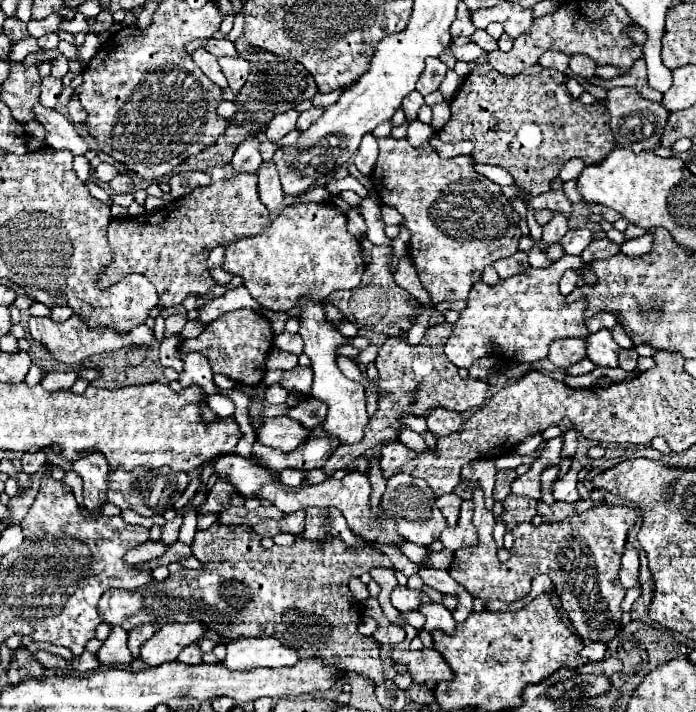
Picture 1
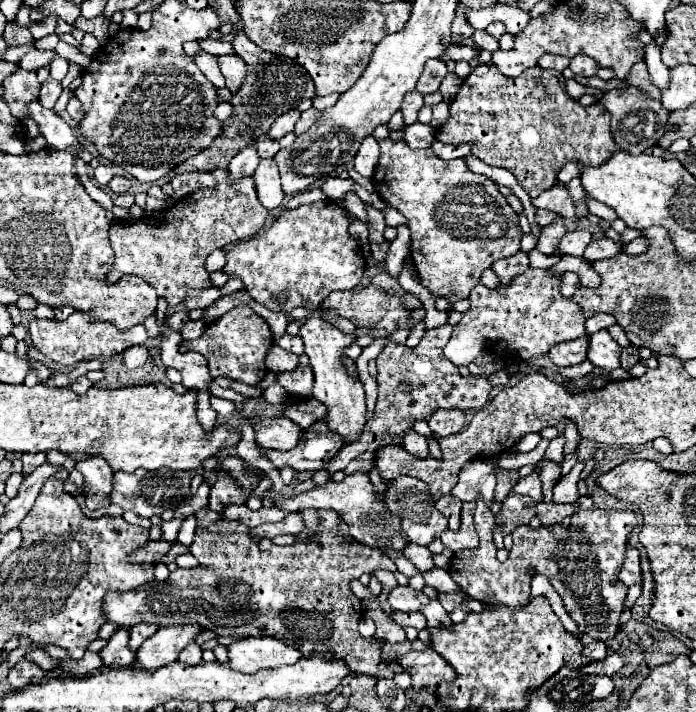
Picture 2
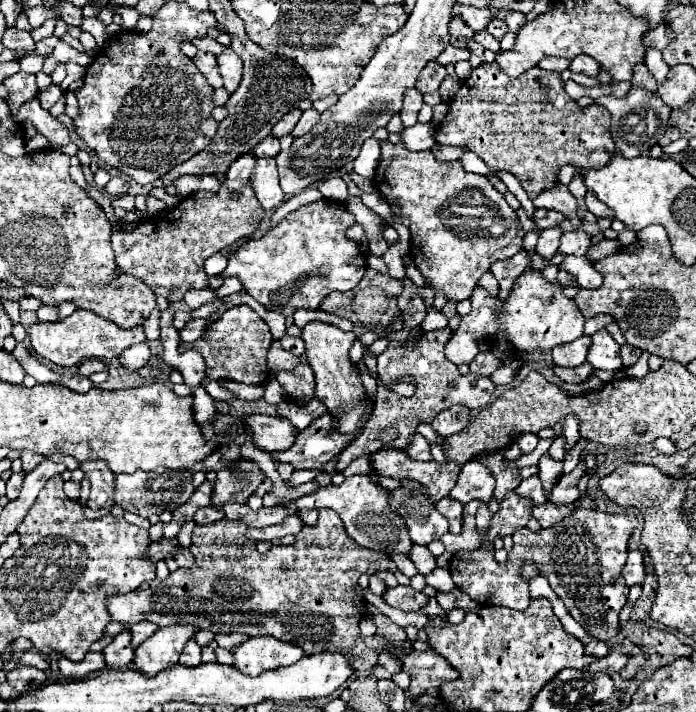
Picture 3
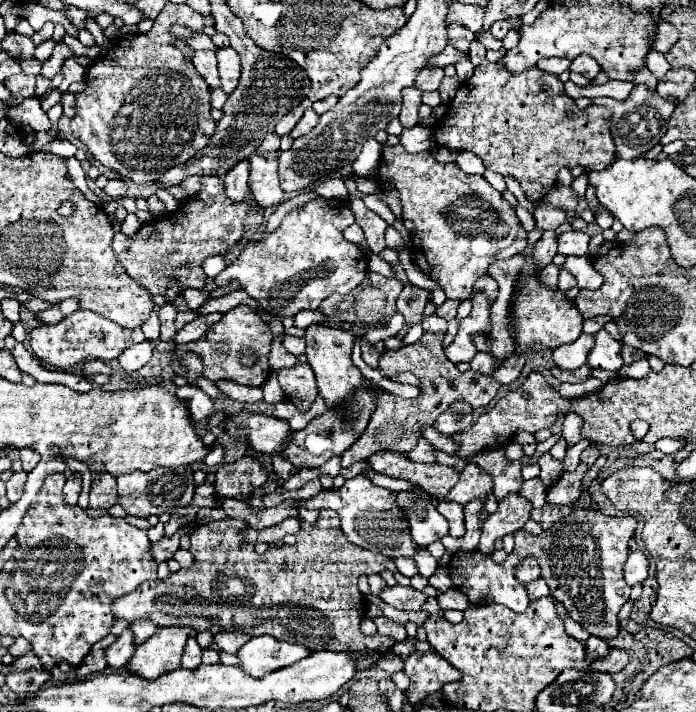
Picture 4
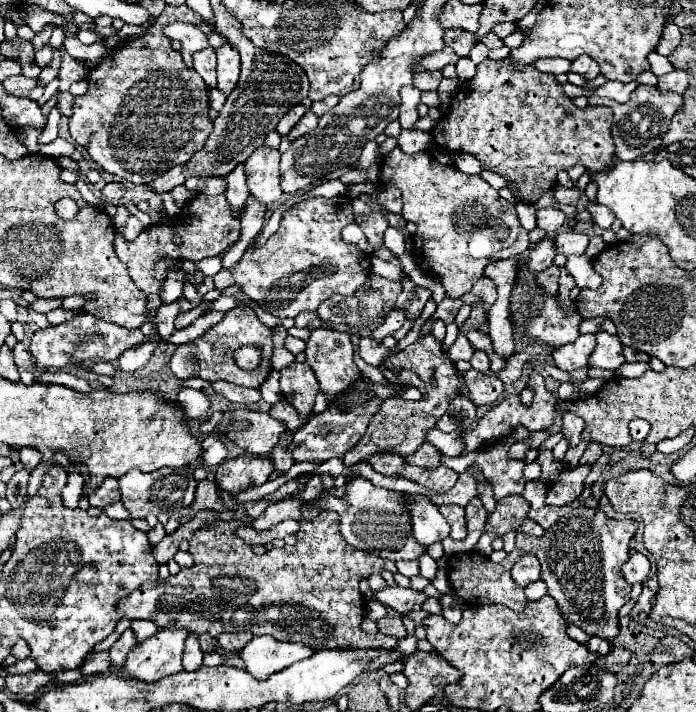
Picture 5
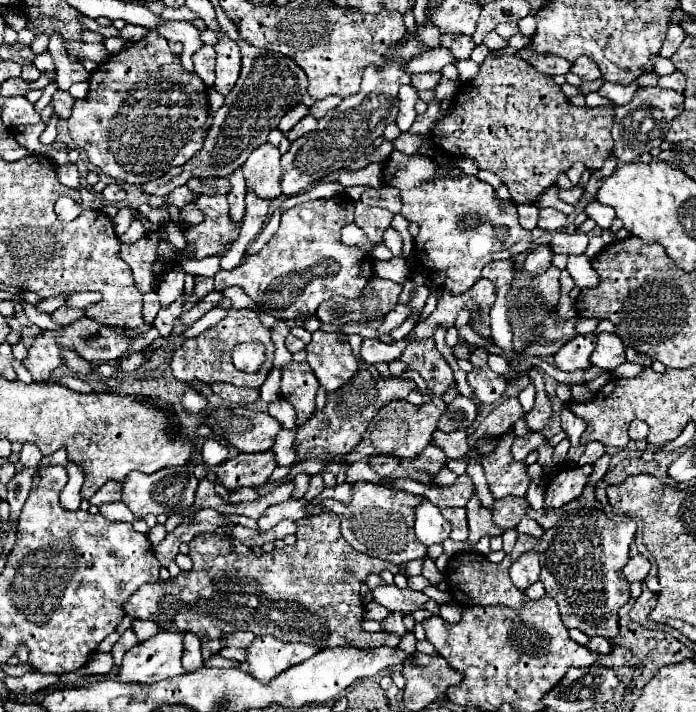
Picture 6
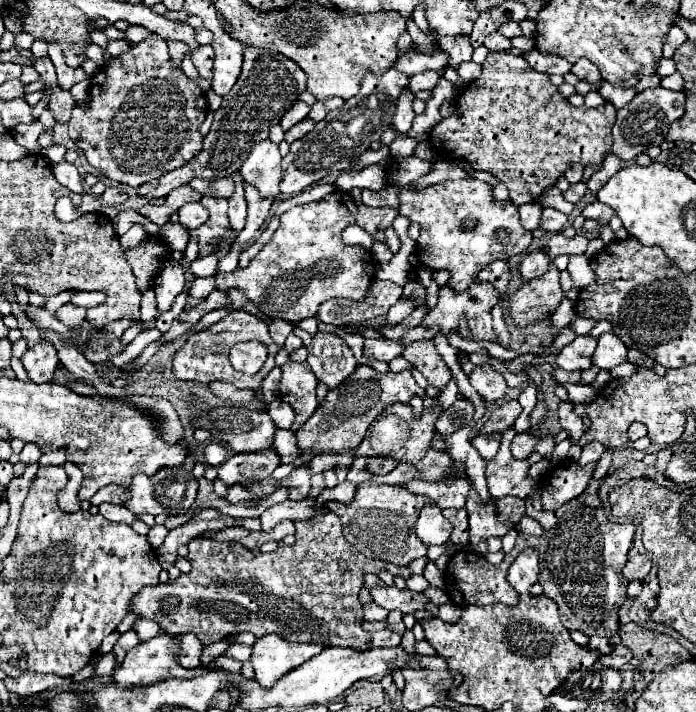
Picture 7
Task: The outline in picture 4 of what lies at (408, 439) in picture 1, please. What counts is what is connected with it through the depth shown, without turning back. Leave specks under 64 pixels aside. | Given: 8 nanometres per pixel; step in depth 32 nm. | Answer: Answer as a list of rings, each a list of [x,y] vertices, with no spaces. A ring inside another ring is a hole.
[[[422,438],[422,440],[418,442],[416,450],[412,450],[412,454],[406,454],[406,456],[408,456],[408,460],[420,462],[420,464],[434,464],[434,462],[436,462],[434,448],[432,448],[432,444],[430,444],[426,438]]]

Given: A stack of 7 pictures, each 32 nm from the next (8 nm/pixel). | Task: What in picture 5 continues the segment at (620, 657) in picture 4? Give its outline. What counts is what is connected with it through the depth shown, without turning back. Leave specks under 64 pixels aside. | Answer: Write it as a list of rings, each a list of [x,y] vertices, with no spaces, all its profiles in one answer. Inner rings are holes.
[[[613,647],[611,652],[603,657],[599,657],[594,666],[604,668],[612,673],[619,672],[631,658],[631,652],[624,648]]]

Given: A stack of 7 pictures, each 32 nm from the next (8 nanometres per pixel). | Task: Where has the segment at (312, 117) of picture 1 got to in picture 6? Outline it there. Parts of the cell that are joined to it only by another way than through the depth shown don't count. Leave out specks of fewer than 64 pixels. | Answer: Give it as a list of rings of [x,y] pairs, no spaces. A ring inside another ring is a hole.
[[[310,114],[306,116],[306,118],[302,118],[288,134],[286,134],[286,138],[290,140],[290,142],[294,142],[296,138],[300,138],[300,136],[304,136],[304,134],[308,134],[308,132],[312,132],[314,128],[316,128],[316,124],[318,124],[318,120],[316,118],[312,118]]]

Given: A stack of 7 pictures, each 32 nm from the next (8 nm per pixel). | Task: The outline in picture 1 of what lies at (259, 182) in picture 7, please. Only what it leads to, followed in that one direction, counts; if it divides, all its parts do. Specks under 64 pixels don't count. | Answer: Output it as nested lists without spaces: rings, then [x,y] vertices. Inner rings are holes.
[[[272,160],[262,162],[260,168],[256,170],[256,174],[258,174],[258,196],[260,196],[260,202],[270,212],[282,208],[284,190],[280,186],[280,178],[278,178],[278,170],[276,170],[274,162]]]

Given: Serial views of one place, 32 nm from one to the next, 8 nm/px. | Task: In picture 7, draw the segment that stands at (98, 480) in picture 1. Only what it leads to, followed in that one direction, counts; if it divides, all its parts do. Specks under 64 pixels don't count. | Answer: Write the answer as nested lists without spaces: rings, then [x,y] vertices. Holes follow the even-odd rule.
[[[108,484],[104,488],[100,488],[92,500],[90,500],[94,506],[100,506],[104,502],[110,502],[110,504],[126,504],[128,502],[128,492],[116,484]]]

